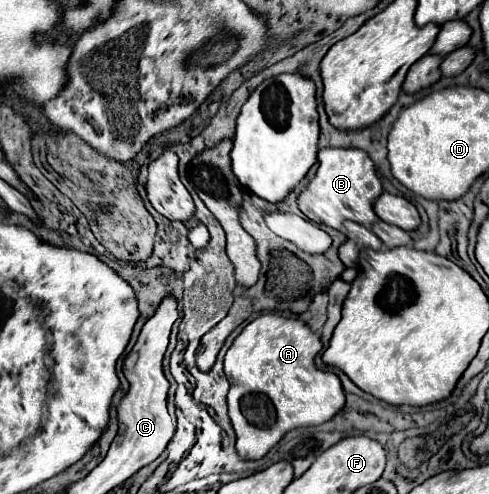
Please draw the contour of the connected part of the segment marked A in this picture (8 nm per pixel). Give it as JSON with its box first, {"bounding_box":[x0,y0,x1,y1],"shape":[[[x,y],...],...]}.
{"bounding_box":[225,313,345,459],"shape":[[[275,313],[259,315],[237,335],[225,355],[225,375],[231,383],[227,403],[229,417],[237,433],[237,451],[241,459],[261,459],[287,431],[321,425],[345,405],[345,393],[339,377],[315,367],[313,359],[321,347],[321,335],[311,331],[307,323],[299,319],[285,319]]]}

